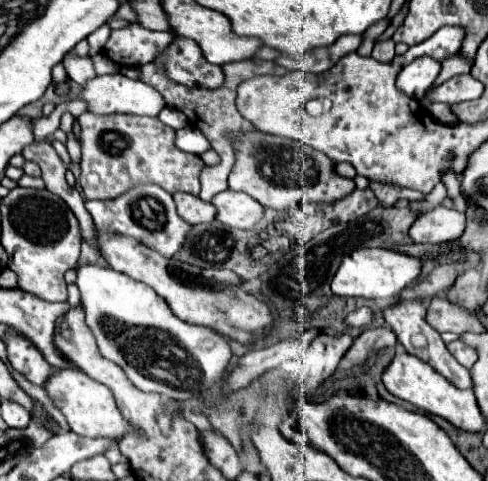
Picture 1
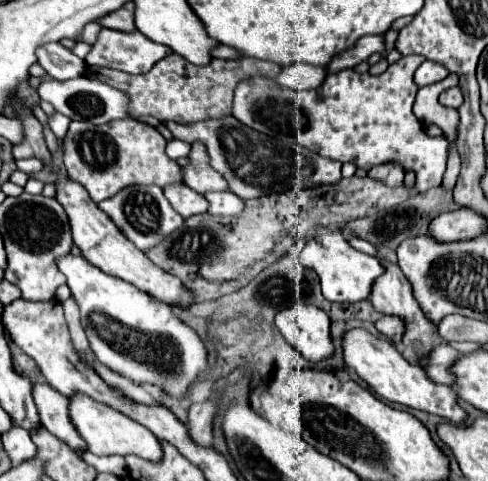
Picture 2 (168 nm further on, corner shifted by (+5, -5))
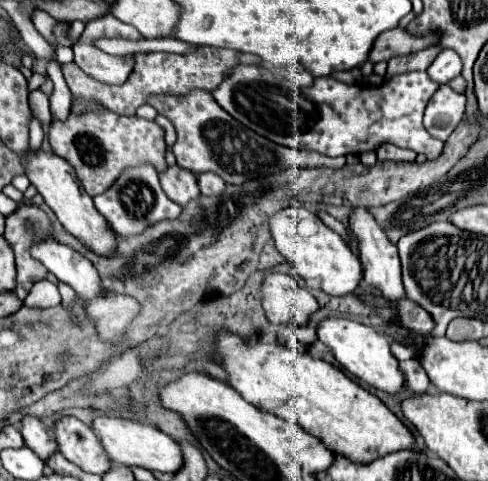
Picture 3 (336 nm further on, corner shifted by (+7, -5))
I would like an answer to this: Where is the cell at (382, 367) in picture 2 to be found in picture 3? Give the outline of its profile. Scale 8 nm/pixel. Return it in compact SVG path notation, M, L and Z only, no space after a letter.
M330 317L320 323L318 327L318 339L328 345L336 357L336 361L354 377L368 383L370 387L376 387L388 395L396 395L404 389L404 373L400 369L398 359L390 353L388 339L378 333L376 329L362 325L352 319L336 319Z

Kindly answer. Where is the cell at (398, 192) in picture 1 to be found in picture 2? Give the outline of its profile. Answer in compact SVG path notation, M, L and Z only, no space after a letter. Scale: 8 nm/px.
M386 163L386 165L372 167L372 169L368 171L368 175L374 177L374 179L384 181L384 183L390 185L390 187L395 187L403 183L405 171L402 167L398 167L398 163Z

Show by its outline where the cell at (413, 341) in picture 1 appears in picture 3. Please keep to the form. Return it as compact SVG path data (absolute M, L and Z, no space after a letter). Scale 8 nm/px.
M356 209L350 215L350 223L352 223L352 233L358 239L358 249L360 249L360 259L364 263L364 281L374 287L380 297L388 299L388 301L398 301L406 297L404 285L402 285L402 275L400 275L400 259L398 259L398 249L396 245L392 245L386 237L386 233L382 231L382 227L372 219L368 209Z

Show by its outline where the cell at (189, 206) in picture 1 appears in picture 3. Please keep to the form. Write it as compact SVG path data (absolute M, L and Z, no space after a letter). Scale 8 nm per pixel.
M178 165L168 167L160 175L160 183L162 183L162 189L168 195L168 199L178 203L180 207L186 207L190 201L198 199L198 195L200 195L196 175Z

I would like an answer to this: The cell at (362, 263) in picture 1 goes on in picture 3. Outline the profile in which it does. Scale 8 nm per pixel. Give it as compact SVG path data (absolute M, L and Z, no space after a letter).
M290 205L286 211L272 215L268 221L276 249L298 269L302 279L318 279L320 289L332 297L344 297L356 291L358 283L364 277L362 261L352 253L338 233L326 227L316 213L310 213L302 205Z

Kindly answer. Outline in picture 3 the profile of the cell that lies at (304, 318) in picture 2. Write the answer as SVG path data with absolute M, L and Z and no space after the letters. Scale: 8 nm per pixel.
M272 273L262 283L262 305L270 323L308 325L314 311L320 309L314 295L300 289L290 275Z

